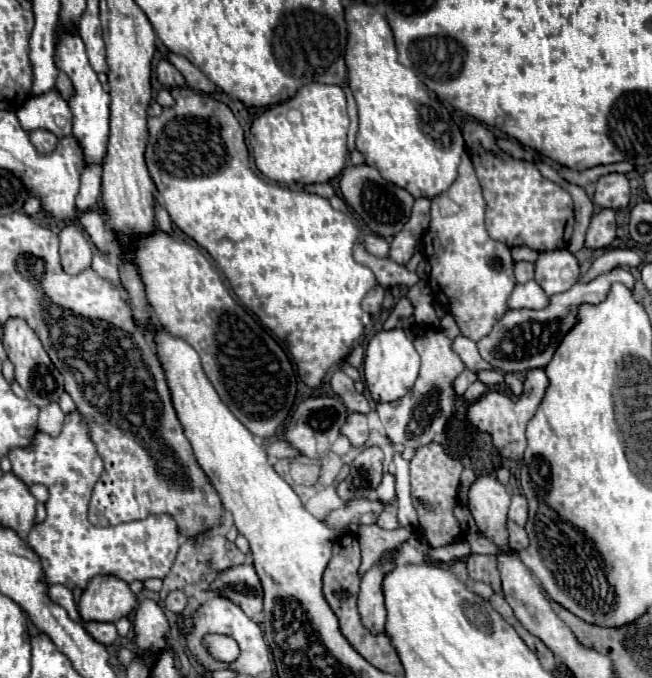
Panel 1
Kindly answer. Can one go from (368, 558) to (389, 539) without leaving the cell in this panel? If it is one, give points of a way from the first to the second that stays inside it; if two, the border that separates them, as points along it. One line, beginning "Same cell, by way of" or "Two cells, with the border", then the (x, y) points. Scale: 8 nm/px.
Same cell, by way of (384, 545)

